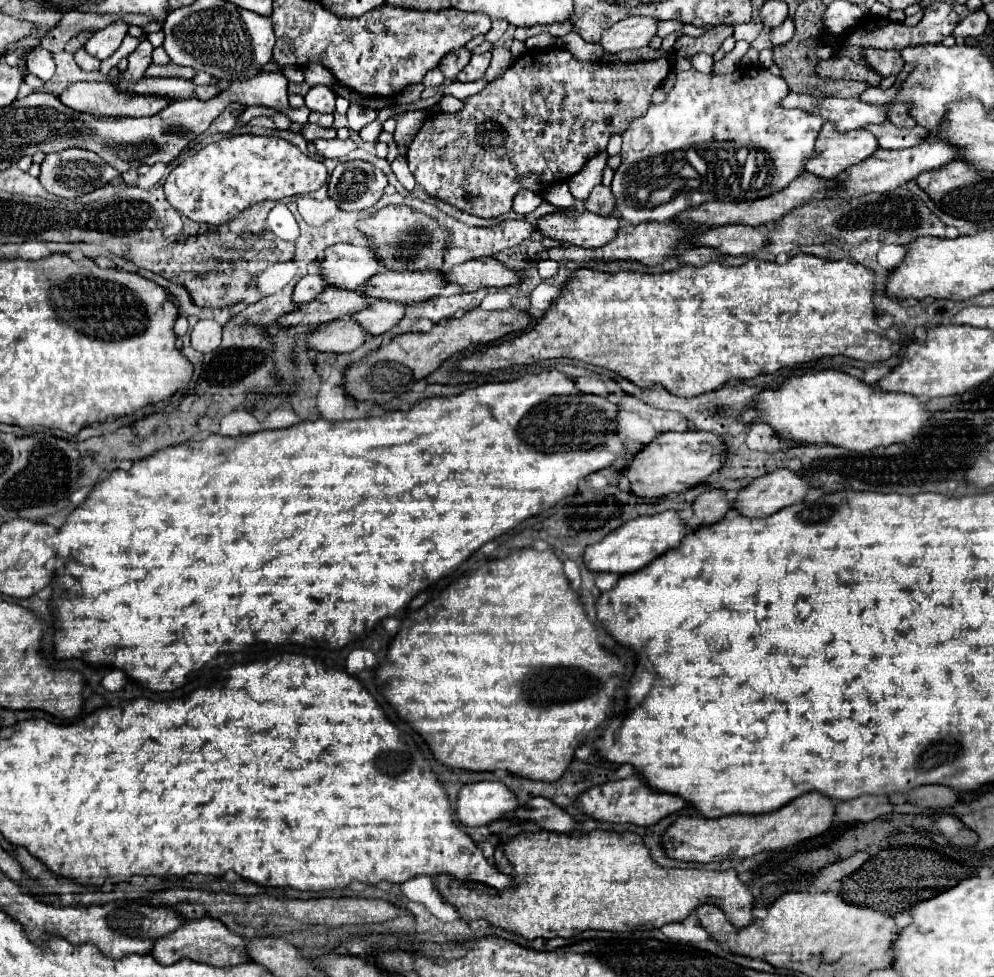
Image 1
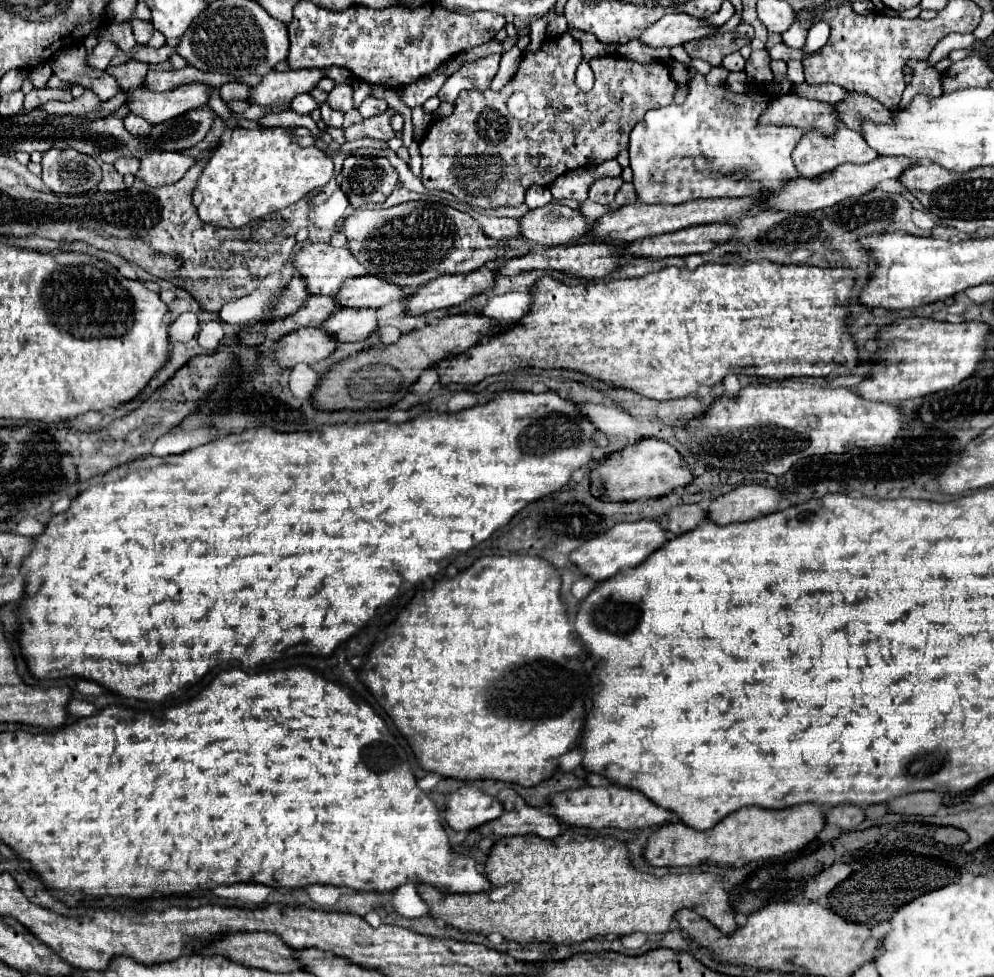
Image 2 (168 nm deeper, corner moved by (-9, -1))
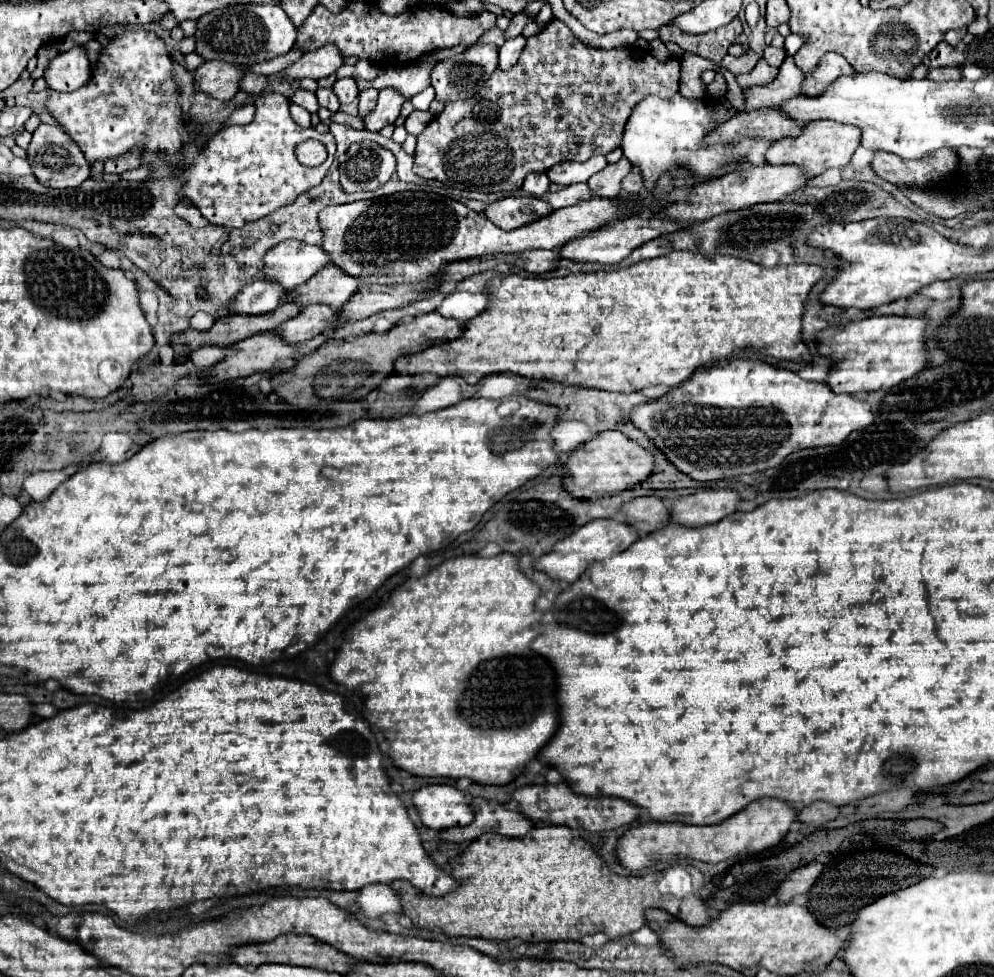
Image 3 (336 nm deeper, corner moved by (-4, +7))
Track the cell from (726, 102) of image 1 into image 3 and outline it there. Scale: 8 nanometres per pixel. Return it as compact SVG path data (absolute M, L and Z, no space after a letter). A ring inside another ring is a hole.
M679 93L673 95L671 99L649 95L633 107L631 117L627 119L623 129L621 149L623 155L641 169L645 189L653 189L655 181L677 165L691 169L697 177L709 177L711 173L715 173L717 167L723 167L725 163L731 163L735 159L749 161L751 165L765 165L763 155L771 147L771 141L743 139L741 143L735 145L707 147L703 145L703 139L711 129L715 129L715 123L709 115L709 105L705 101L685 99Z

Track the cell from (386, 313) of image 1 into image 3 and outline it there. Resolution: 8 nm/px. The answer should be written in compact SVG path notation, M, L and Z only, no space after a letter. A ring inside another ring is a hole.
M309 305L301 309L297 317L285 321L285 325L277 325L273 333L281 333L281 337L285 337L285 341L293 345L307 341L323 333L325 329L331 329L335 323L337 323L337 311L333 311L327 305Z

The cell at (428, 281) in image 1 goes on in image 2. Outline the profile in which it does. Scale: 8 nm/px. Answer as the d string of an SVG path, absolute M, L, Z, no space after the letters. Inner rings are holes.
M364 275L364 277L346 281L342 285L342 289L338 291L338 295L334 295L334 297L342 307L374 307L374 309L378 309L392 301L404 301L406 297L410 297L414 293L416 293L414 287L400 287L394 283L388 283L380 277Z

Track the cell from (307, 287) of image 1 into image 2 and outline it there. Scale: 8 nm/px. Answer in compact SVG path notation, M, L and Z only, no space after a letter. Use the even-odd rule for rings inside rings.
M294 277L282 291L282 299L274 309L274 317L288 317L290 313L296 313L302 307L302 301L306 301L306 297L310 297L310 291L306 289L304 277Z

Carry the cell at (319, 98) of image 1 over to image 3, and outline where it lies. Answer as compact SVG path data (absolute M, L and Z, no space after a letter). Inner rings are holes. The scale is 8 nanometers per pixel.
M343 77L339 79L335 85L333 85L333 91L335 95L339 97L341 103L351 103L357 95L359 95L359 89L357 89L357 83L353 77Z

